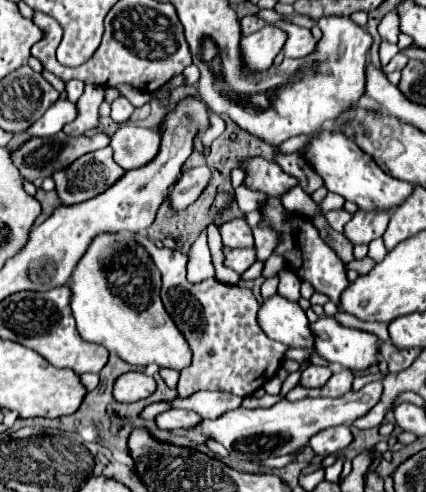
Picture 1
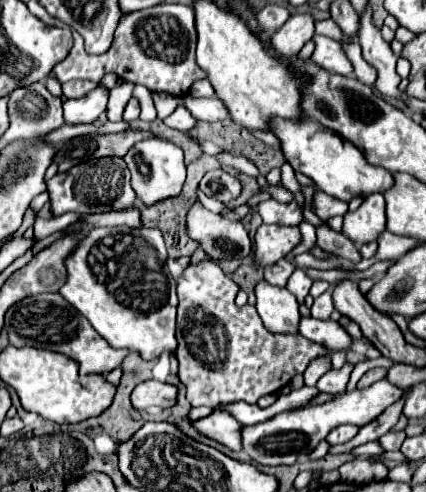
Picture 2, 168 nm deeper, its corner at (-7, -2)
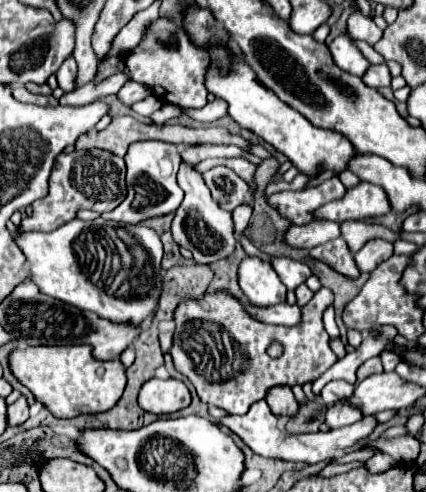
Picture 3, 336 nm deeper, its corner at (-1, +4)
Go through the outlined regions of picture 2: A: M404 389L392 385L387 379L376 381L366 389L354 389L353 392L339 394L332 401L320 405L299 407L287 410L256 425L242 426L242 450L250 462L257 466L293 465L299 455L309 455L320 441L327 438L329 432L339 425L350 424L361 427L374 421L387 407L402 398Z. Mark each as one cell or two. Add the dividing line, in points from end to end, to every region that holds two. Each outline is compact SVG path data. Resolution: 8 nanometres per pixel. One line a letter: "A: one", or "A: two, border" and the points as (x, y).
A: one

